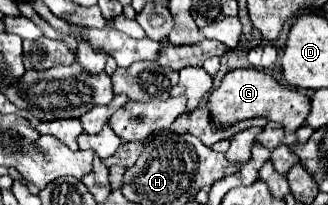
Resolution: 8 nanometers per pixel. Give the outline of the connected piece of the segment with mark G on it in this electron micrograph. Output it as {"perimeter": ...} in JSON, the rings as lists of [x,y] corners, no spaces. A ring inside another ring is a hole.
{"perimeter":[[[240,68],[232,70],[222,78],[220,88],[210,94],[208,100],[210,120],[216,128],[228,128],[242,120],[250,118],[266,118],[268,122],[278,122],[284,126],[286,134],[294,134],[306,120],[310,112],[310,98],[300,94],[294,88],[278,84],[272,76],[254,70],[254,68]]]}

